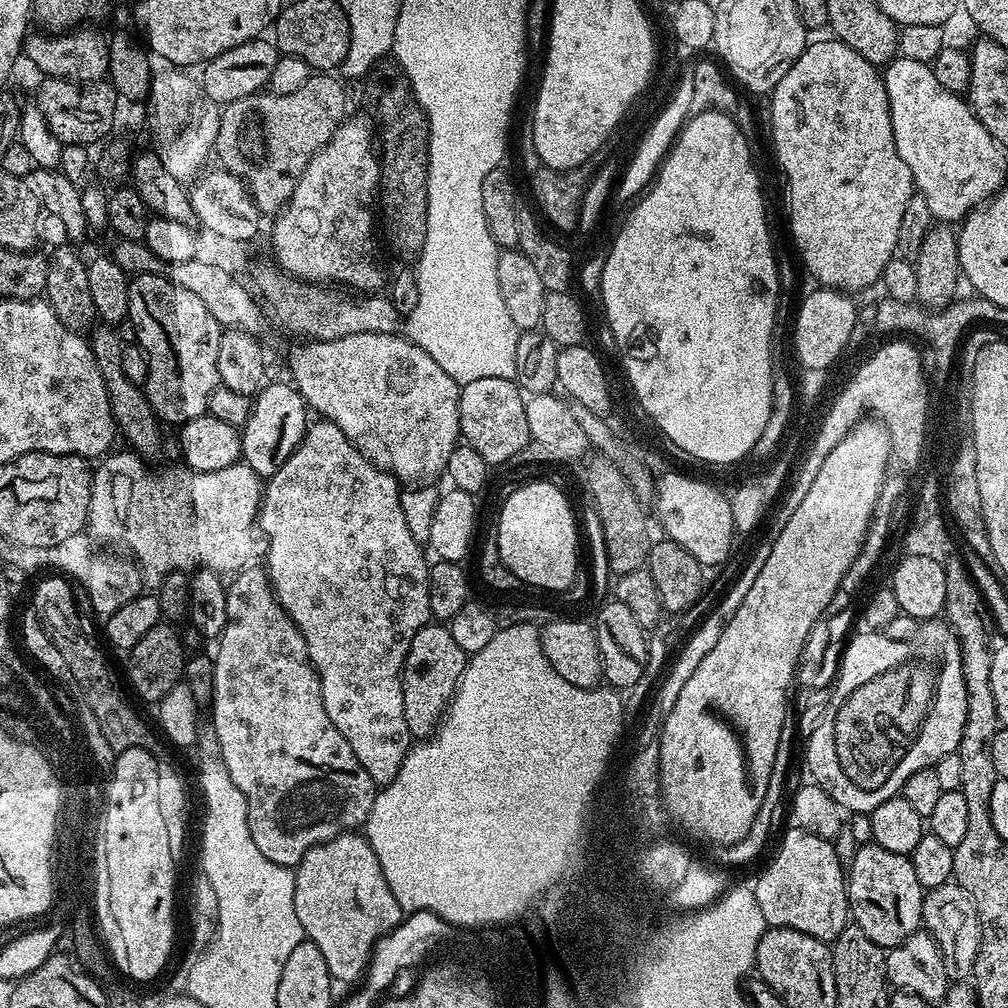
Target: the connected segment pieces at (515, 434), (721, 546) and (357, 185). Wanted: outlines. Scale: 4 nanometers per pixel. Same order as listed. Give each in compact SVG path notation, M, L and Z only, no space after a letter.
M507 375L498 378L474 378L460 389L460 435L489 466L515 461L516 455L533 438L530 422L526 422L526 396L515 379Z
M668 472L655 481L654 505L656 516L664 527L663 535L678 546L690 550L701 566L720 564L732 548L734 529L731 518L731 502L704 480L683 476L680 472Z
M345 119L344 123L338 125L336 133L330 138L330 142L326 142L326 146L320 152L315 152L310 158L310 162L306 166L304 173L298 178L298 182L292 191L292 197L285 204L283 210L275 217L276 220L272 224L272 248L276 251L275 263L289 277L300 280L333 280L336 284L349 284L352 288L357 288L360 294L372 294L380 290L386 284L386 276L384 280L384 272L380 269L380 264L376 261L376 248L372 245L372 216L374 220L374 201L378 196L380 187L380 161L377 153L374 151L374 132L368 129L368 124L364 120Z

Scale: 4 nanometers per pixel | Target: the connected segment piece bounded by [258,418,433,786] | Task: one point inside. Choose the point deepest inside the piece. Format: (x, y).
(342, 563)

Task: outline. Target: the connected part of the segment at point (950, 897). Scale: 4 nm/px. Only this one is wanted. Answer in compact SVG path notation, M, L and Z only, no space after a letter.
M949 882L937 888L927 889L924 893L923 927L936 940L940 953L944 955L944 965L948 971L948 979L960 982L972 976L972 968L976 965L978 950L982 942L982 926L980 915L966 890L960 884Z

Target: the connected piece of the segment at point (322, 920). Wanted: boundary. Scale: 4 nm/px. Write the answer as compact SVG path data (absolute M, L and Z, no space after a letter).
M355 831L343 832L340 836L336 836L333 840L327 840L324 844L314 846L302 857L299 864L294 868L296 877L294 878L294 912L298 914L298 922L302 922L302 930L305 937L314 942L314 946L318 946L318 951L322 953L322 958L326 958L326 970L330 970L333 981L344 984L355 985L357 981L365 975L368 969L369 960L372 957L372 950L376 943L388 932L395 930L401 920L405 918L405 909L401 908L398 898L394 898L394 894L390 890L390 886L386 882L386 874L382 874L382 866L378 862L378 854L374 854L374 850L370 846L367 835L357 834Z

